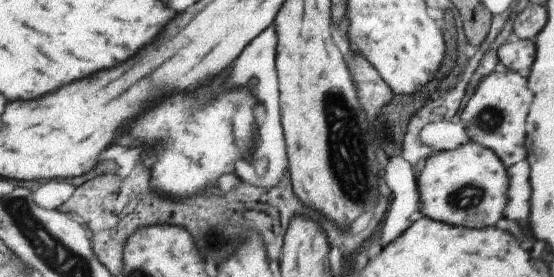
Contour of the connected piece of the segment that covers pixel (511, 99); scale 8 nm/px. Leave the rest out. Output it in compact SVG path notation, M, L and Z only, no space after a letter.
M510 69L504 72L493 70L477 84L458 115L465 126L465 133L470 142L481 144L492 150L504 166L512 166L526 158L524 140L526 140L526 116L532 104L534 94L528 90L528 80Z

